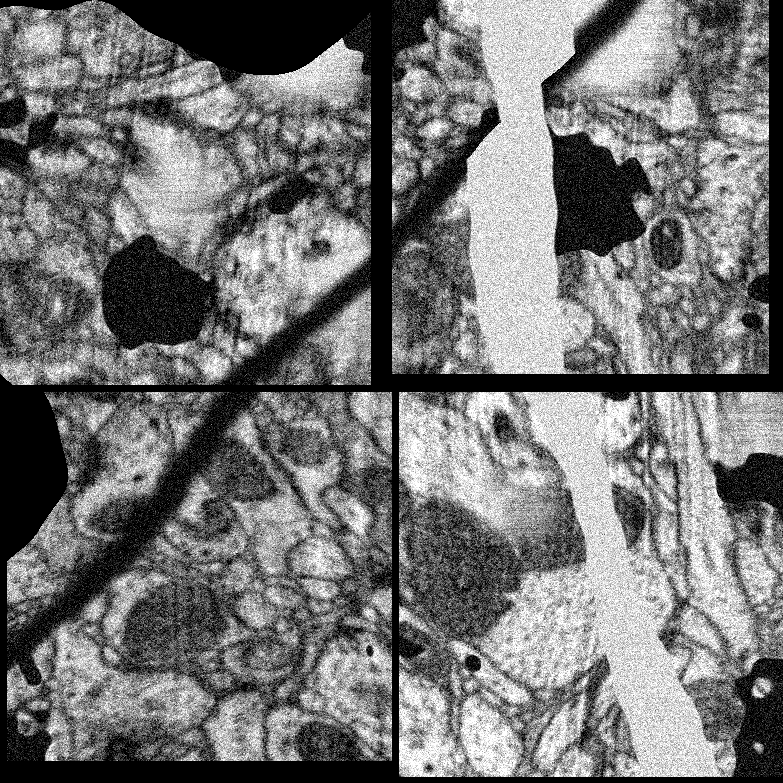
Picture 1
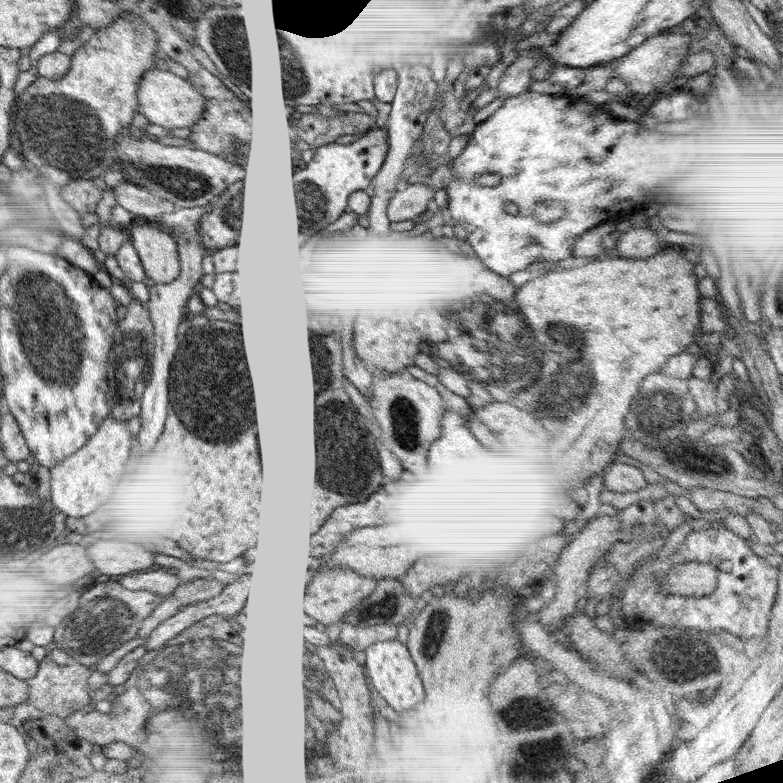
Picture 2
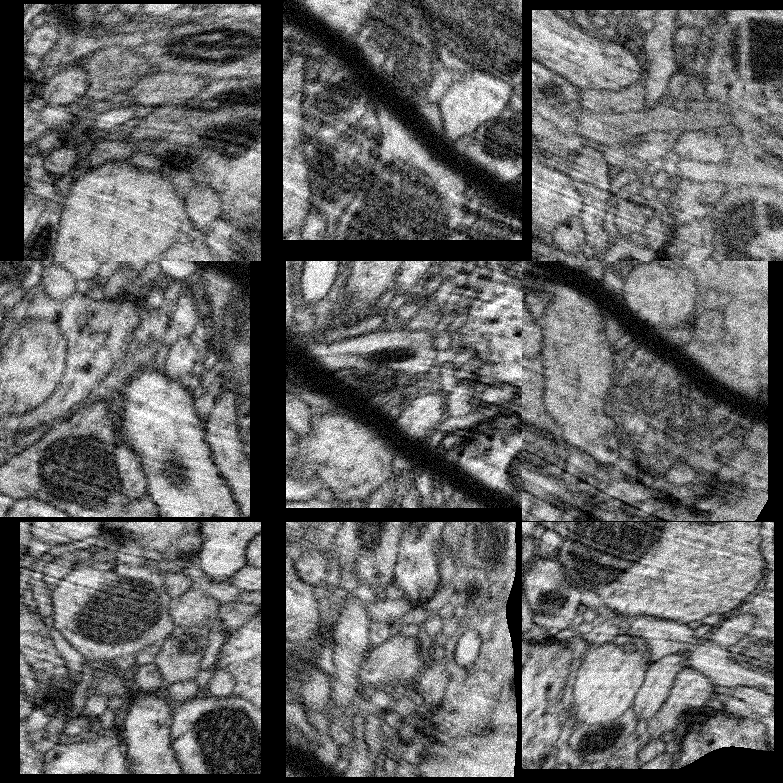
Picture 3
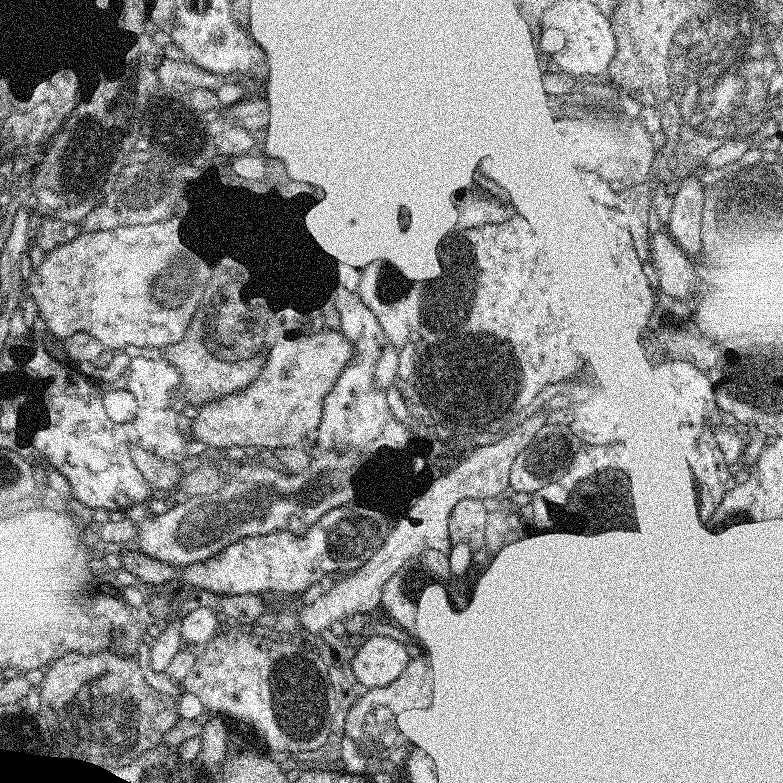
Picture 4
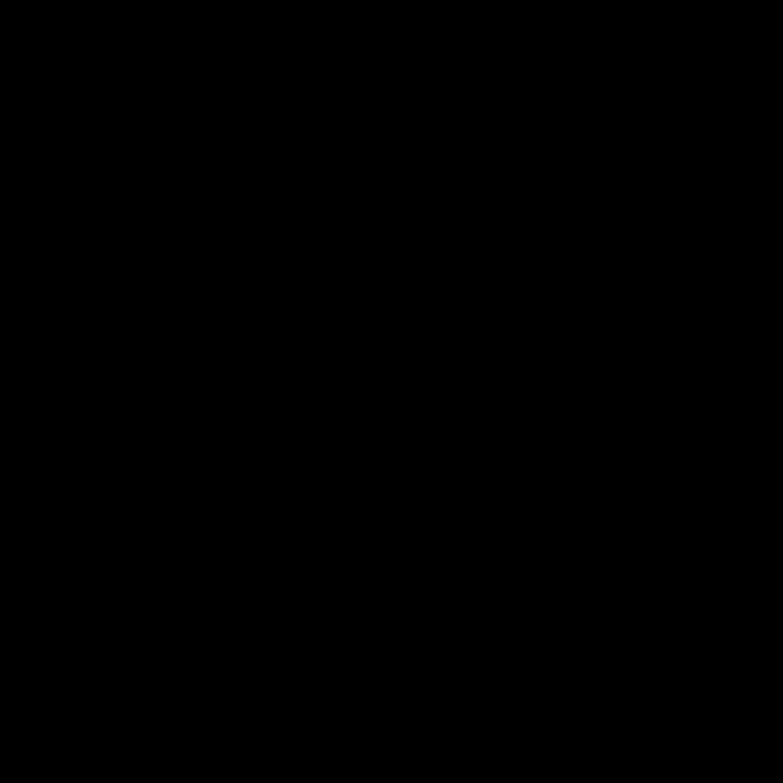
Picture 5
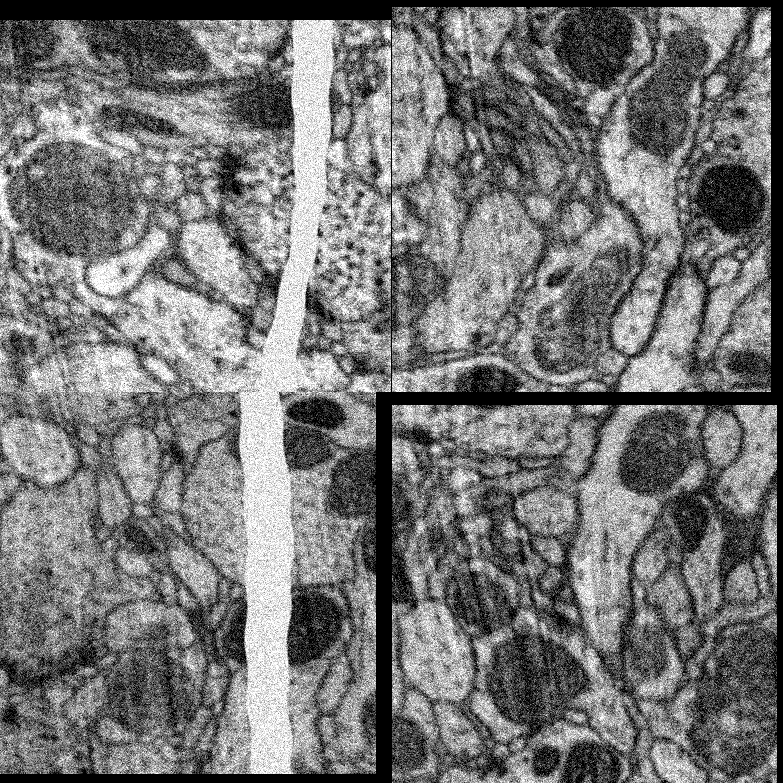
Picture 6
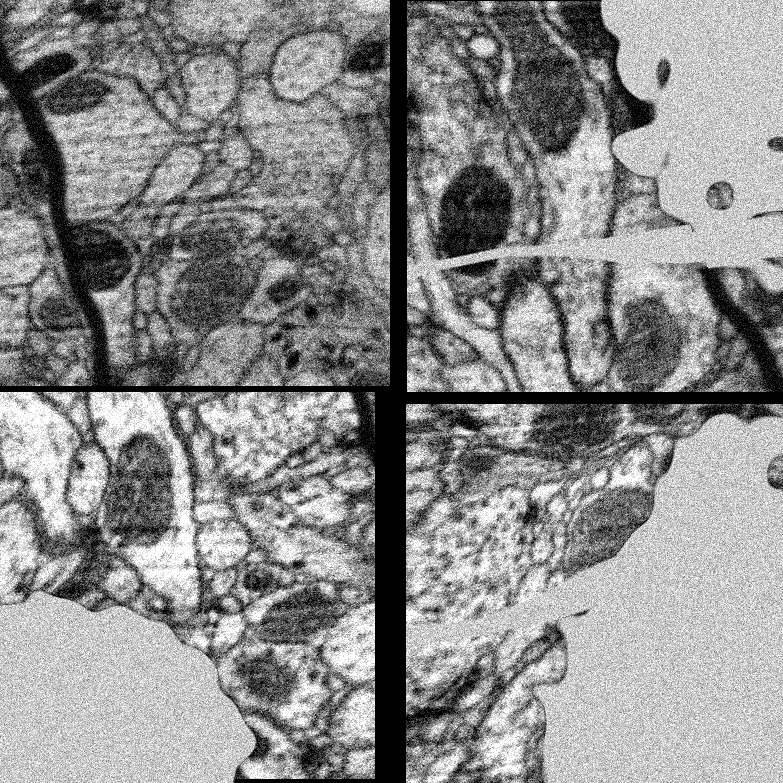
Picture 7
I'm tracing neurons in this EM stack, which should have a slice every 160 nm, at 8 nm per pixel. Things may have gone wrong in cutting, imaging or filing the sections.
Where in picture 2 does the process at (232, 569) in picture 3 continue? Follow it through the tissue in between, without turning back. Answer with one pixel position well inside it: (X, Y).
(316, 197)

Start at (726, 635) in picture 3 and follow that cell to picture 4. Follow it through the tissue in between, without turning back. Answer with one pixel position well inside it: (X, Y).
(684, 220)

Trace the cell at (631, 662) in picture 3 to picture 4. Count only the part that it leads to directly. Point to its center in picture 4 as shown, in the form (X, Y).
(681, 392)

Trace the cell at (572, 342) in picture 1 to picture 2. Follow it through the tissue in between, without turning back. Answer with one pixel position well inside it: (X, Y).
(521, 434)

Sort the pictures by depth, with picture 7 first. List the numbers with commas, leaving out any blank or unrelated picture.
7, 6, 4, 2, 1, 3

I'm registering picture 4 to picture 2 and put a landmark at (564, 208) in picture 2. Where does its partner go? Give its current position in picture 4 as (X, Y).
(106, 399)

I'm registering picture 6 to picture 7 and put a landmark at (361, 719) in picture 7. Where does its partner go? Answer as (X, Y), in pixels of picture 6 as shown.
(463, 737)

